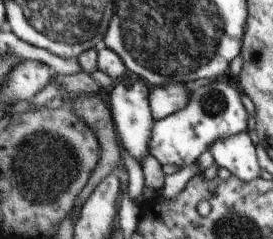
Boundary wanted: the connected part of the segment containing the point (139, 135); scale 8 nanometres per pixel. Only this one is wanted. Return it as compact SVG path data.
M127 76L115 83L109 98L110 114L119 144L132 157L135 157L139 164L142 157L148 154L148 143L154 122L148 102L149 92L150 88L145 82L136 77Z

